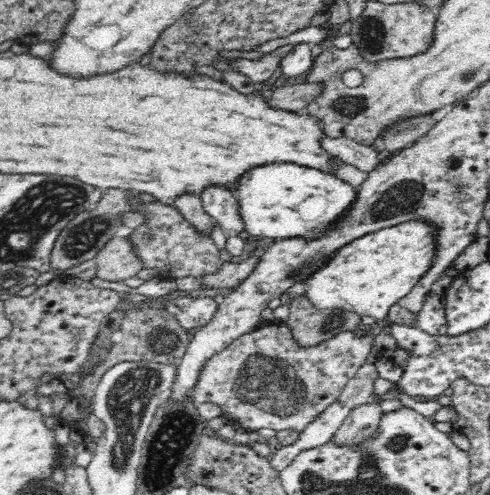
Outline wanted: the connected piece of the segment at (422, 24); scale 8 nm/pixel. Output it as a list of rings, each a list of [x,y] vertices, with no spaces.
[[[366,1],[362,14],[352,21],[349,32],[352,44],[358,48],[362,61],[376,64],[380,61],[416,57],[434,46],[434,29],[437,12],[414,3],[384,5],[378,1]]]

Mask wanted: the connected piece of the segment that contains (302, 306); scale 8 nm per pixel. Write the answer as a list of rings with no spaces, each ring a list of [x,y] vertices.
[[[298,295],[290,302],[290,316],[284,323],[290,327],[290,336],[295,344],[306,349],[344,332],[354,330],[361,318],[354,312],[344,310],[318,310]]]

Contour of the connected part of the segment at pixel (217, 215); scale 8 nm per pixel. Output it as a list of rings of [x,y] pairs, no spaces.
[[[206,190],[200,194],[204,210],[221,226],[222,229],[245,231],[245,220],[242,218],[238,200],[230,190]]]

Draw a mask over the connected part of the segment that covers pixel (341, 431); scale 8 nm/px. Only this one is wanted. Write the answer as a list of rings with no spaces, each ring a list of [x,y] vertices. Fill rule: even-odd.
[[[372,400],[354,407],[328,443],[336,447],[353,447],[376,436],[383,408]]]

